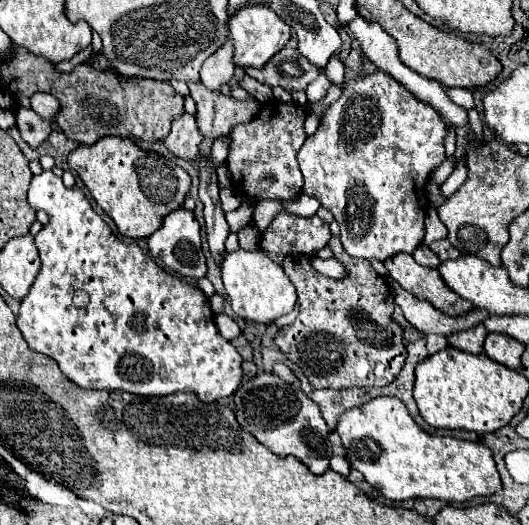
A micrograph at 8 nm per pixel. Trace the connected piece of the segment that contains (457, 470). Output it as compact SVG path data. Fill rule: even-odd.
M377 397L359 407L351 407L345 415L339 415L337 433L351 467L391 501L417 497L467 501L477 495L493 495L501 489L489 447L425 433L397 397Z

